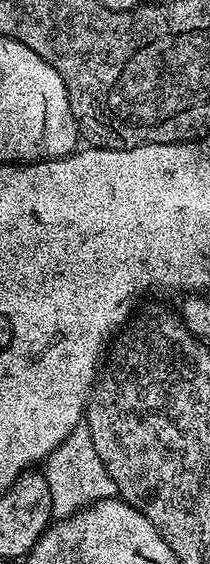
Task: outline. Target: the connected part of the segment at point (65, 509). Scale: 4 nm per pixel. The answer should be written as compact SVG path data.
M81 426L72 431L67 439L48 456L44 464L53 515L57 519L72 516L100 500L113 499L117 495L116 483L110 478L105 464L98 457L92 436L87 427Z

